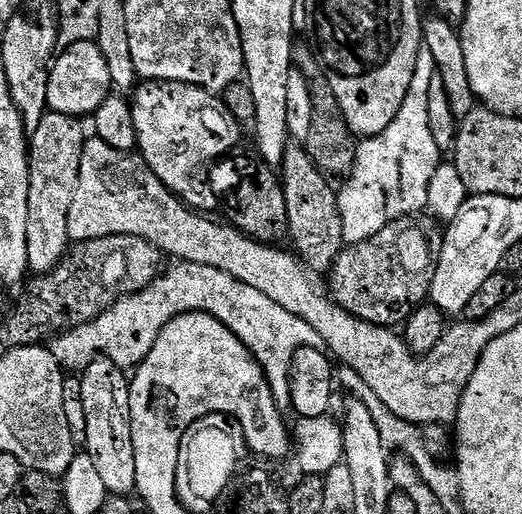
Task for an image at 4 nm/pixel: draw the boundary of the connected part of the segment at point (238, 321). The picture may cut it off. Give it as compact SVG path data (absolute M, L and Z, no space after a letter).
M180 260L174 261L172 265L170 270L169 267L162 269L150 286L119 299L114 306L107 308L107 312L103 312L97 318L82 326L74 326L72 330L58 333L52 339L54 342L51 342L51 349L57 361L70 371L72 371L71 369L80 371L88 366L94 358L104 356L122 368L136 368L151 352L161 329L171 320L175 320L175 316L203 312L215 316L215 320L222 322L253 353L253 357L256 358L265 374L265 379L269 381L269 391L277 401L278 407L288 407L290 405L289 373L291 372L292 356L304 346L320 347L322 341L319 332L315 332L315 328L311 328L311 324L307 324L299 316L291 316L291 312L287 312L287 308L279 308L279 304L275 304L275 300L271 300L271 296L263 296L263 292L251 288L251 284L243 284L239 280L235 280L235 276L227 276L227 272L219 272L219 268L207 268L207 264L191 264Z

